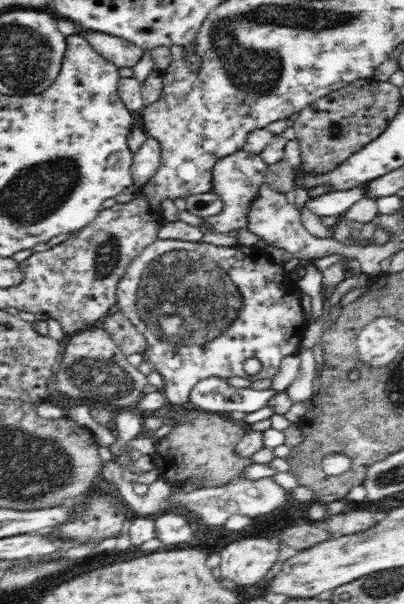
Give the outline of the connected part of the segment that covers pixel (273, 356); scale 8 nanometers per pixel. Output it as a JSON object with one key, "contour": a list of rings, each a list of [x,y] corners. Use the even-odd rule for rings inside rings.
{"contour":[[[156,239],[137,258],[133,258],[133,261],[129,263],[125,275],[123,275],[118,284],[116,302],[122,315],[146,339],[147,347],[144,357],[151,365],[151,368],[162,375],[162,379],[166,383],[163,393],[168,398],[168,402],[188,407],[189,393],[201,379],[207,379],[207,377],[220,377],[221,379],[244,377],[250,379],[251,382],[257,381],[257,379],[271,379],[277,373],[284,357],[298,353],[301,339],[303,339],[309,327],[305,319],[305,310],[300,304],[301,293],[297,283],[292,280],[290,273],[285,271],[283,267],[276,265],[264,248],[257,244],[250,247],[242,245],[217,246],[213,243],[191,243],[180,239]],[[247,359],[257,359],[261,363],[261,370],[257,374],[250,376],[245,373],[243,365],[245,365]]]}

